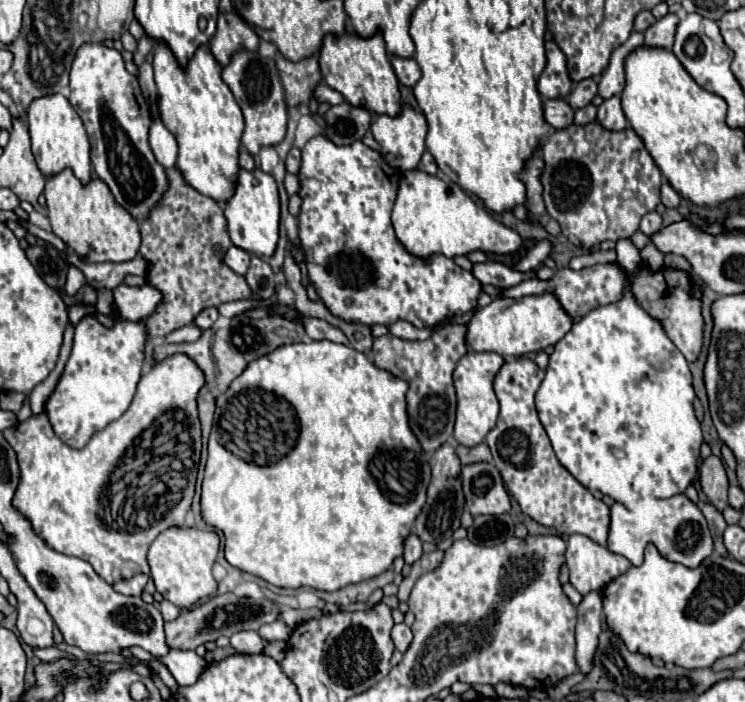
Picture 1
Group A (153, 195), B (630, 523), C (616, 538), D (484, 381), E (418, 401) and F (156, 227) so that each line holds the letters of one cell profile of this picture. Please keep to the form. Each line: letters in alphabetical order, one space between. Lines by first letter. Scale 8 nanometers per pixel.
A
B C
D
E
F

